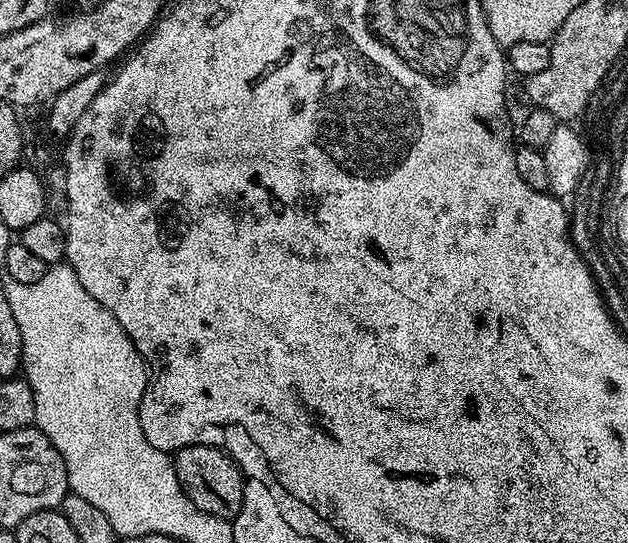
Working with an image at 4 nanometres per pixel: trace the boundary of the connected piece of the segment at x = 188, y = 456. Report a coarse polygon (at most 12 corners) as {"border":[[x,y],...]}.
{"border":[[177,449],[179,486],[199,510],[230,522],[247,480],[228,452]]}

